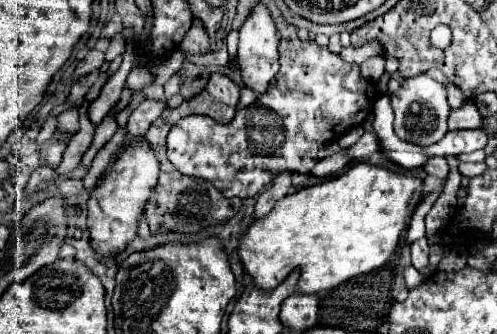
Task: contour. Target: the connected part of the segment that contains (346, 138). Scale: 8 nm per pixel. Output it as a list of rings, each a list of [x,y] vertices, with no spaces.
[[[352,127],[350,131],[346,131],[346,135],[342,135],[342,137],[338,139],[340,149],[348,149],[348,147],[352,147],[352,145],[362,137],[362,133],[364,133],[362,127]]]

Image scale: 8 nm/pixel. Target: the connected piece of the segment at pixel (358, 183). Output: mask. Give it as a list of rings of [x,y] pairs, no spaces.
[[[356,163],[344,175],[332,177],[320,185],[304,187],[296,193],[280,199],[268,217],[254,221],[240,241],[240,259],[244,263],[244,273],[262,289],[274,289],[282,283],[294,267],[300,267],[300,293],[320,293],[334,289],[340,283],[360,275],[370,273],[386,265],[400,245],[402,233],[408,229],[408,221],[422,201],[424,181],[418,175],[400,175],[382,165]]]

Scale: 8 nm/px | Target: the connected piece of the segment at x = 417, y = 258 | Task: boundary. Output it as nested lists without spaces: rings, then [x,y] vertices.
[[[422,237],[411,244],[411,262],[417,270],[428,265],[429,242]]]

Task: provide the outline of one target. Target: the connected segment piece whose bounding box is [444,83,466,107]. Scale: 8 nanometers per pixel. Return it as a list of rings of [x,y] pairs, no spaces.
[[[448,83],[444,87],[446,87],[446,93],[448,93],[448,99],[450,99],[450,105],[452,107],[460,107],[466,101],[466,97],[462,95],[462,91],[454,83]]]

